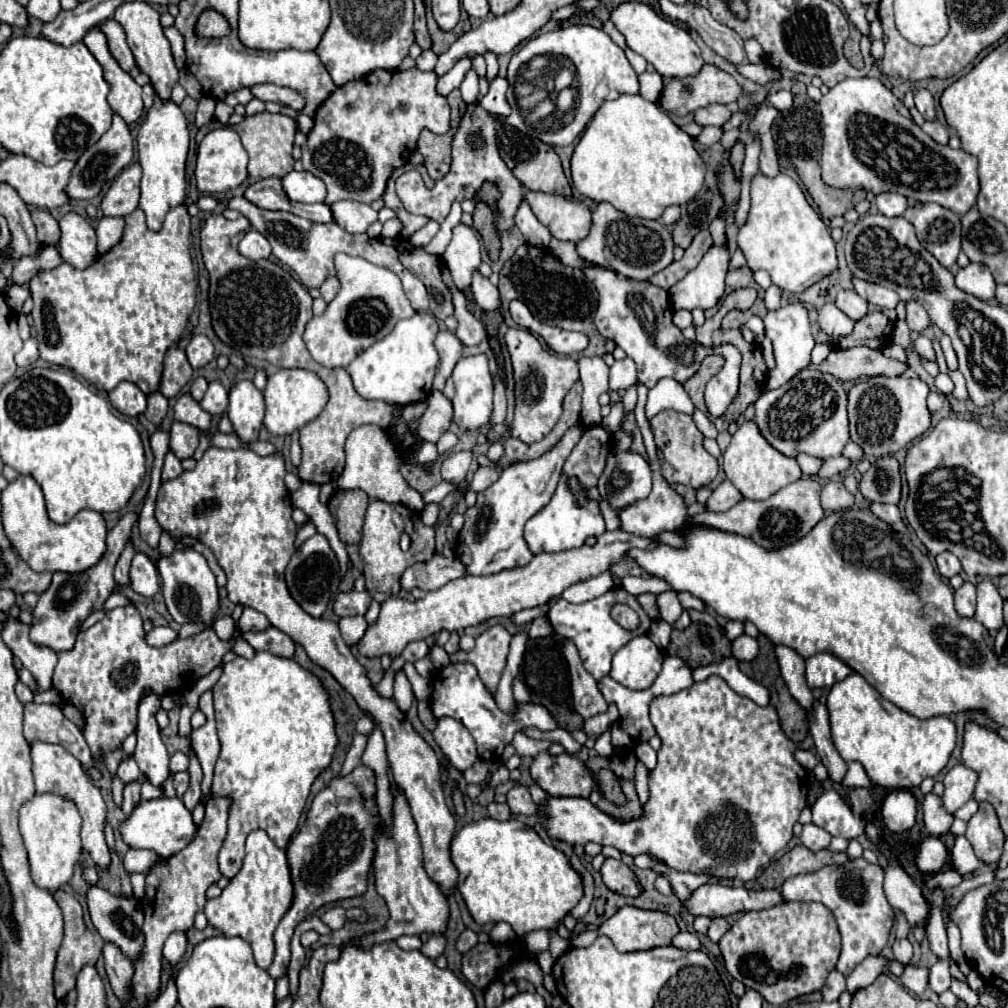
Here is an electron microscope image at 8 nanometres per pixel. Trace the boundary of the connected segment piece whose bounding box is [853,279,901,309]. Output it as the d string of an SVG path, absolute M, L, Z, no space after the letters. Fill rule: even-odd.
M853 279L853 283L855 283L855 291L857 291L863 299L867 299L871 305L895 309L897 303L901 301L899 295L895 295L895 291L885 289L885 287L881 287L881 285L873 285L873 283L867 283L867 281L861 281L861 279Z

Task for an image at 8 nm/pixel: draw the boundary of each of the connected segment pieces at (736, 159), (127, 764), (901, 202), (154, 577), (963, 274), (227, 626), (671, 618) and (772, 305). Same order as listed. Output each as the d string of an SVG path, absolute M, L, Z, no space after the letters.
M737 141L729 153L729 161L731 161L731 167L735 171L735 179L741 181L741 167L743 167L743 159L745 159L745 145L741 141Z
M125 757L121 763L119 763L119 769L117 769L117 775L123 783L131 783L131 781L137 781L141 777L141 771L135 763L133 757Z
M881 193L877 195L877 209L887 217L899 217L907 209L907 199L899 193Z
M137 553L131 561L131 571L129 571L129 587L143 595L143 597L153 597L159 591L159 575L155 565L147 559L145 553Z
M969 263L965 269L959 269L959 273L955 275L955 285L961 291L975 295L977 299L983 299L983 301L993 299L995 287L997 287L991 271L981 263Z
M219 615L219 617L213 621L211 627L215 629L215 633L217 633L221 639L227 641L227 639L233 635L233 631L235 631L235 621L233 621L231 615Z
M665 591L657 595L657 607L659 607L659 617L667 623L675 623L675 619L683 613L683 605L679 603L679 597L673 591Z
M771 285L767 291L765 291L765 305L769 311L777 309L779 307L779 299L781 299L781 289L777 285Z

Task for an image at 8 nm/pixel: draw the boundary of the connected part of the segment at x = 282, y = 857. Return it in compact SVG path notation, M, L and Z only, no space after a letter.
M263 829L251 831L245 843L245 859L239 873L229 881L223 893L215 899L207 899L205 915L211 927L219 929L225 937L245 939L255 955L255 963L261 969L269 969L275 955L273 933L293 903L291 869L285 849L279 849Z

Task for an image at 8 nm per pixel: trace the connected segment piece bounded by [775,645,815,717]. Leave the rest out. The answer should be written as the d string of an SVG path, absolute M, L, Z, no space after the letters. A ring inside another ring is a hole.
M777 645L775 653L777 653L779 667L781 667L781 675L783 675L785 683L787 683L787 687L789 687L791 695L797 699L797 703L811 717L815 699L813 699L811 689L807 687L807 681L803 679L803 663L805 663L805 659L799 653L795 653L793 649L783 647L783 645Z

